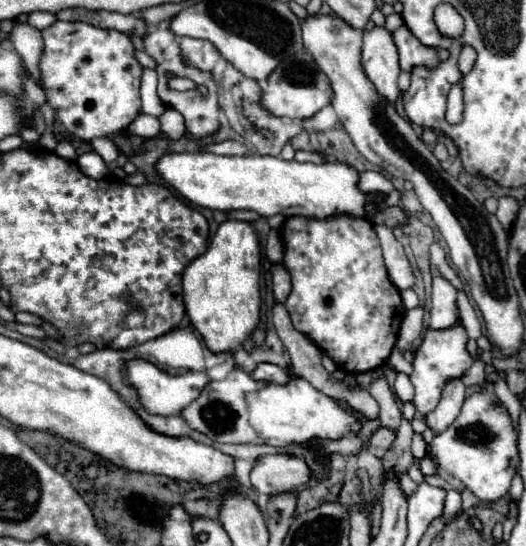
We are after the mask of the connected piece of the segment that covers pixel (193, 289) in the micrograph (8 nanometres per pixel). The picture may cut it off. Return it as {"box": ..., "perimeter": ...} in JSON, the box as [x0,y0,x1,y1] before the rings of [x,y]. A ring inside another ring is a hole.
{"box":[183,221,259,353],"perimeter":[[[245,221],[219,225],[209,249],[183,273],[185,313],[211,353],[233,353],[259,323],[259,239]]]}

